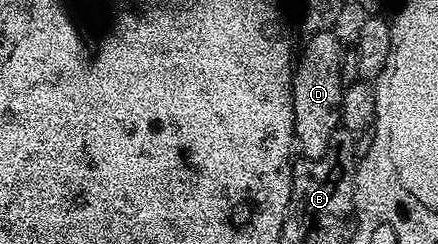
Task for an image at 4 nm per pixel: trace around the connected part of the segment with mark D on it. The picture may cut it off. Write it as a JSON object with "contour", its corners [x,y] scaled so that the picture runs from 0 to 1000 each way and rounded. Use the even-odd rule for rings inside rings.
{"contour":[[[763,127],[724,131],[699,152],[692,217],[680,217],[664,336],[664,430],[674,488],[674,570],[692,602],[689,635],[703,656],[733,648],[756,602],[760,549],[776,537],[779,418],[785,352],[779,328],[785,184],[774,184]]]}

